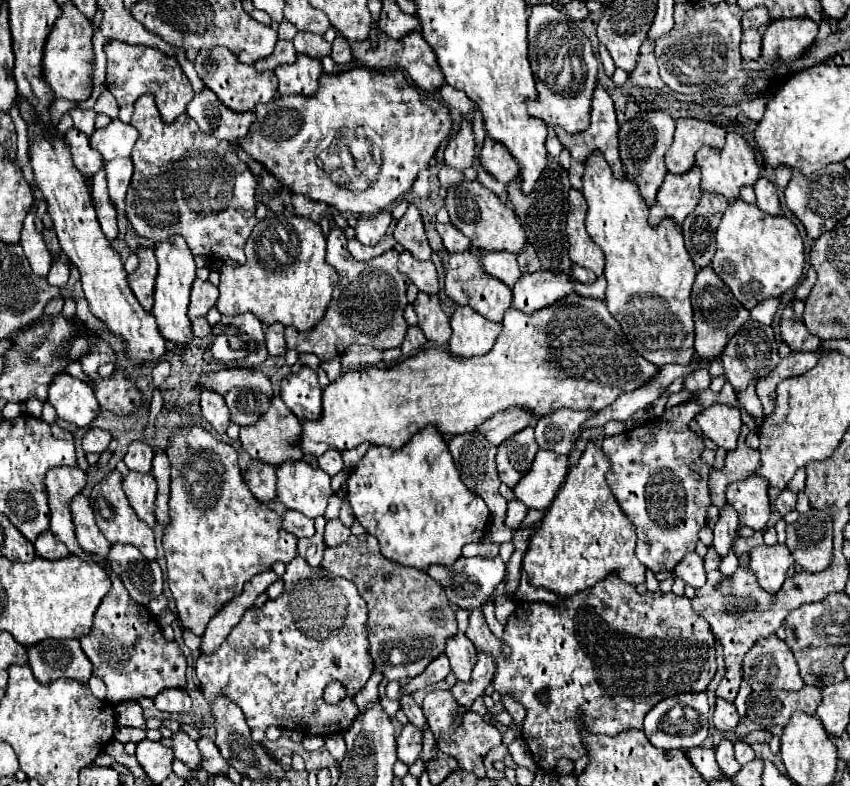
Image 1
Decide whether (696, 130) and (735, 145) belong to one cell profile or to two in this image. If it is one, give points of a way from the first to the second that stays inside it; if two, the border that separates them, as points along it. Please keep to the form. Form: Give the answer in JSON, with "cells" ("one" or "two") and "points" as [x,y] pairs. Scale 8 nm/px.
{"cells":"two","points":[[695,166],[695,156],[697,156],[697,152],[703,146],[708,146],[712,149],[719,150],[722,150],[724,148],[727,132]]}

